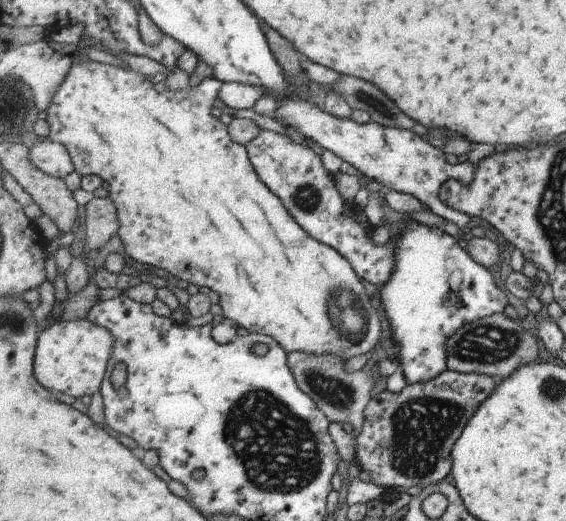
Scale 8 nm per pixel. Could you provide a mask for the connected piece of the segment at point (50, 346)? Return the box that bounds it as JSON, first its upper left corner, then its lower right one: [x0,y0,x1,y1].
[36,317,116,399]

